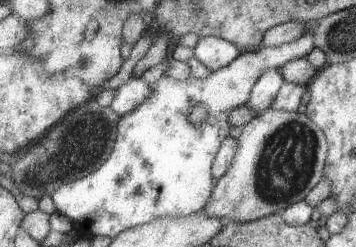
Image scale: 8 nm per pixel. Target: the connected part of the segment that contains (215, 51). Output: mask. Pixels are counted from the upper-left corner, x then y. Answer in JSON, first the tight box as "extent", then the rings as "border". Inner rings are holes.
{"extent":[193,36,240,72],"border":[[[216,36],[200,38],[193,48],[194,55],[212,72],[228,65],[240,52],[236,44]]]}

